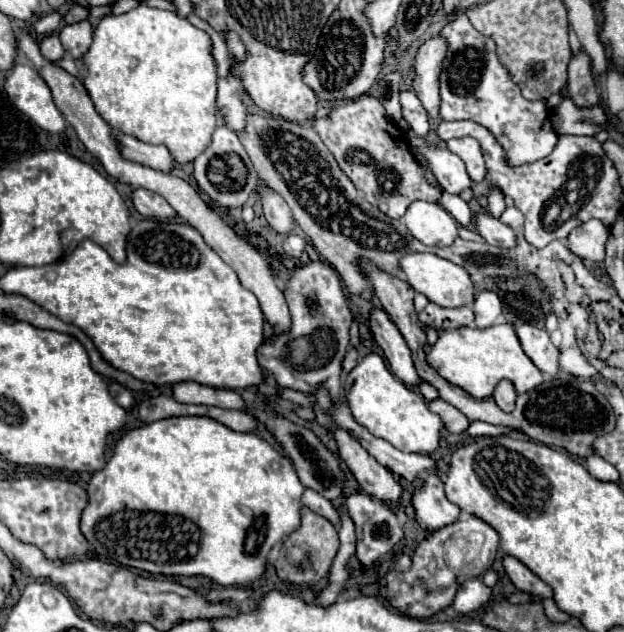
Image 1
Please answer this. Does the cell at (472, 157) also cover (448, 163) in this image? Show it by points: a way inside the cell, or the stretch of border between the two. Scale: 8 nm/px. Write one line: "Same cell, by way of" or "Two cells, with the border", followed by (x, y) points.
Two cells, with the border (445, 144), (447, 149), (450, 149), (457, 157), (463, 160), (467, 173), (474, 183)

